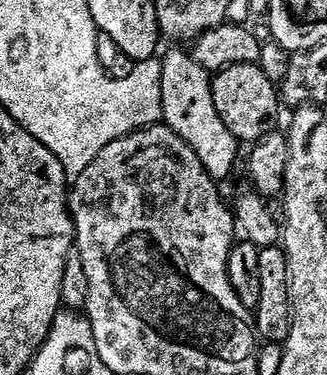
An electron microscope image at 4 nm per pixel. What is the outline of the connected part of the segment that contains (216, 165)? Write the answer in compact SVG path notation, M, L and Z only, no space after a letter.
M173 46L173 49L162 54L160 59L162 121L193 150L199 163L206 168L207 174L221 182L233 166L239 142L217 116L213 106L210 71L188 51L185 53L181 50L183 49Z

